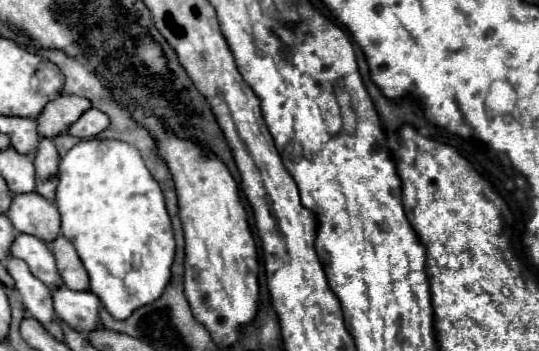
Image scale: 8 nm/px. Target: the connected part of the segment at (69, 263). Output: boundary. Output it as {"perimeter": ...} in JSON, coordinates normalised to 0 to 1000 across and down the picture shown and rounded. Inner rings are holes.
{"perimeter":[[[115,670],[108,681],[100,681],[96,692],[89,692],[89,698],[100,715],[104,761],[108,761],[108,778],[115,789],[119,812],[130,818],[134,829],[167,829],[163,772],[156,766],[137,698]]]}

